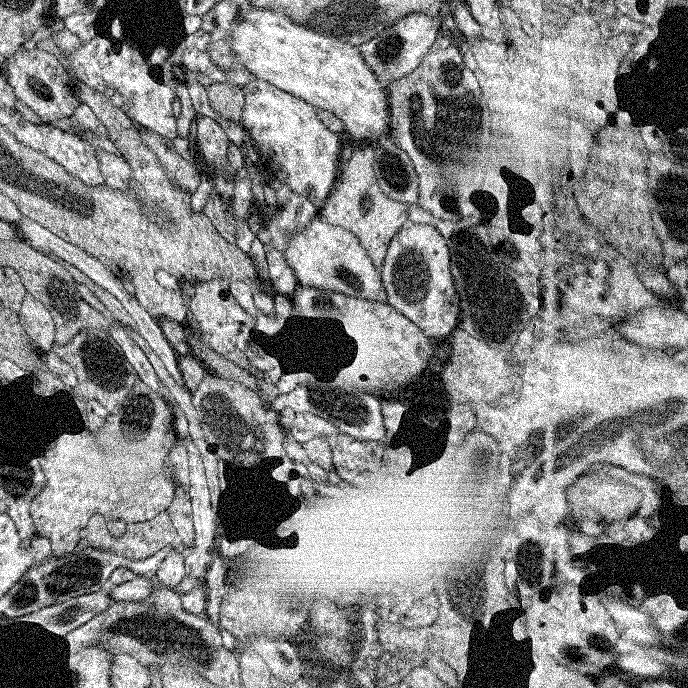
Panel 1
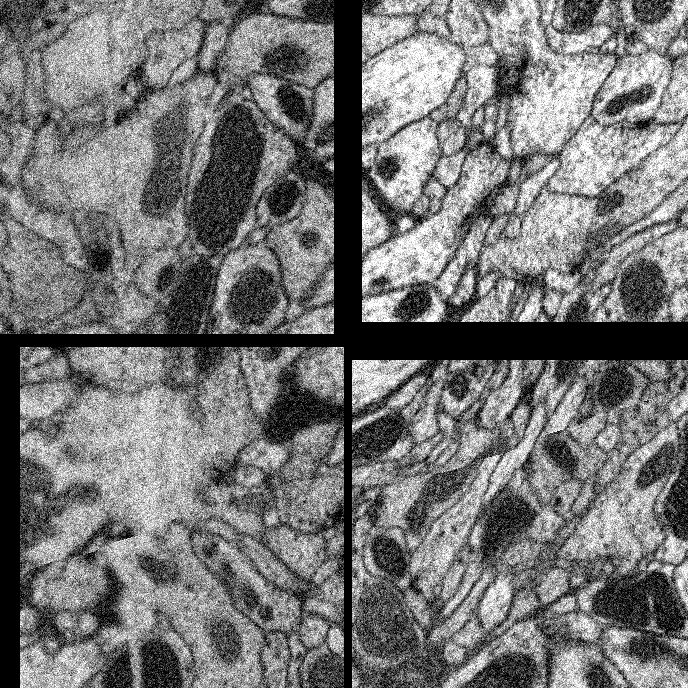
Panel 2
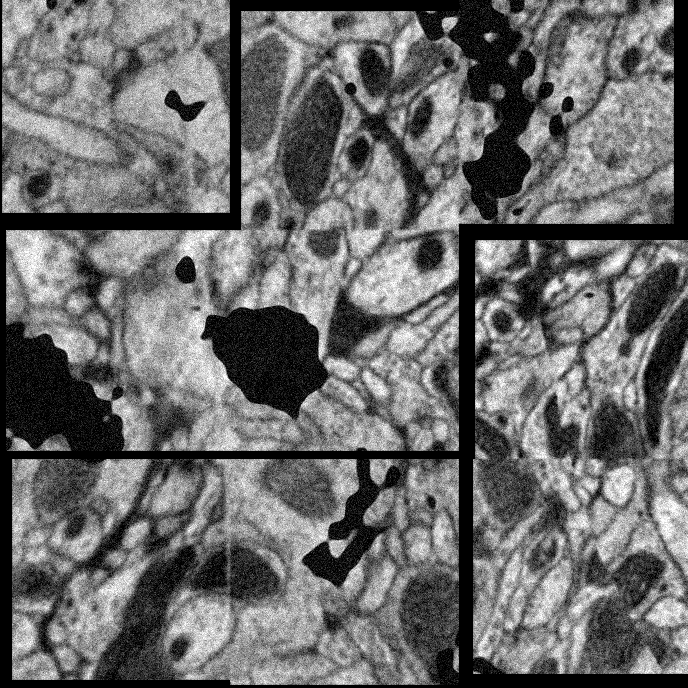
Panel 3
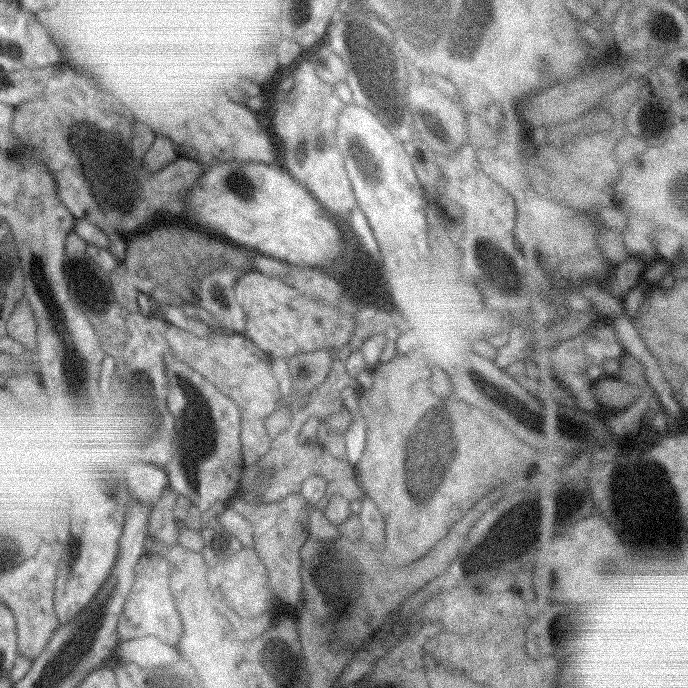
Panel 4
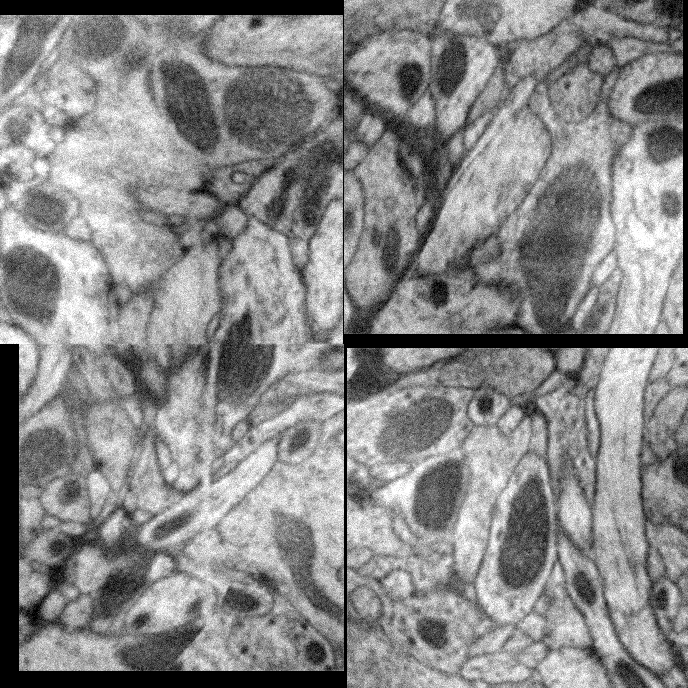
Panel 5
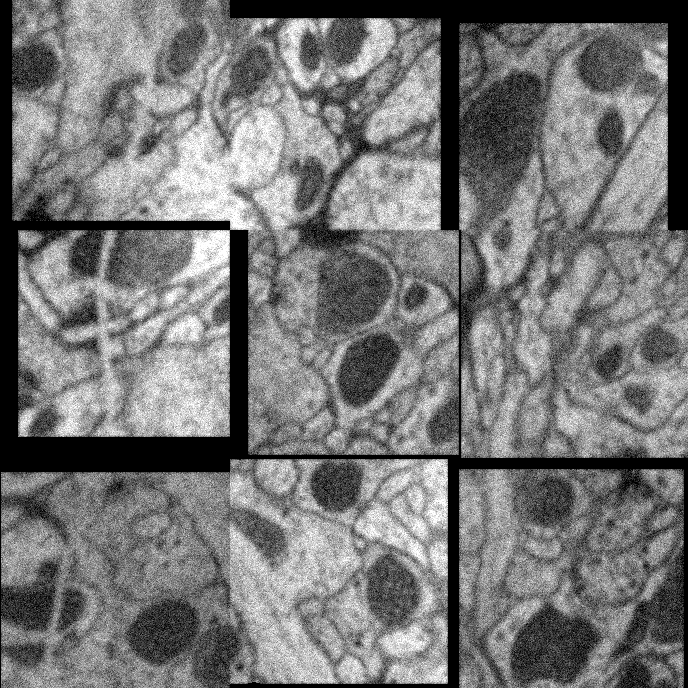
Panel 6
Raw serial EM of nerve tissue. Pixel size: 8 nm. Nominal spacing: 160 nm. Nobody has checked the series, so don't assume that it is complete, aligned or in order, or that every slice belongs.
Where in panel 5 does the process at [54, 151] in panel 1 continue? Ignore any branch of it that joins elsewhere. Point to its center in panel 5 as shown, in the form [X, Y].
[556, 237]

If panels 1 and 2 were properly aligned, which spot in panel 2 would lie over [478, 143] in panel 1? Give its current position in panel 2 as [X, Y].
[186, 192]

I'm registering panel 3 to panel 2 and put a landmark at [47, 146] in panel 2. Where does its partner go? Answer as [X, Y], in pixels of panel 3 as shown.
[116, 78]

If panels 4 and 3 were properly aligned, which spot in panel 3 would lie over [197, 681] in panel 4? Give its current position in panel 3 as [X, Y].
[600, 623]

